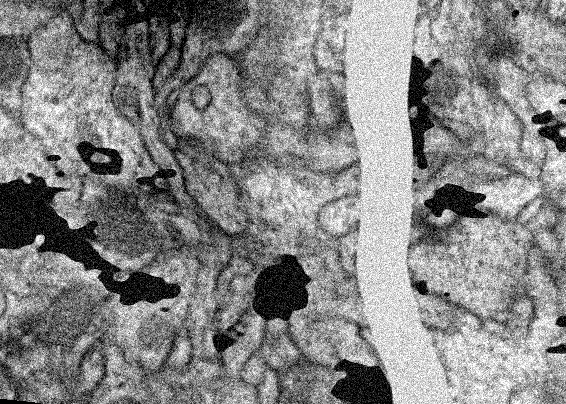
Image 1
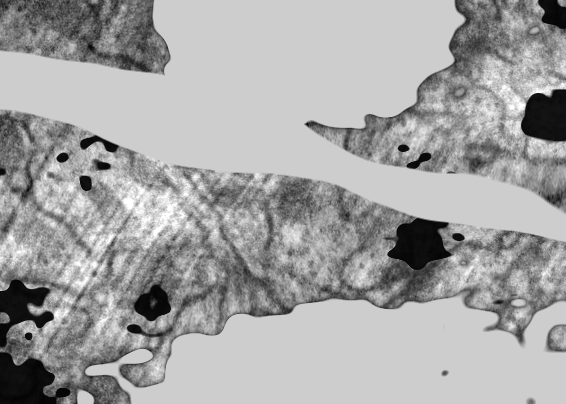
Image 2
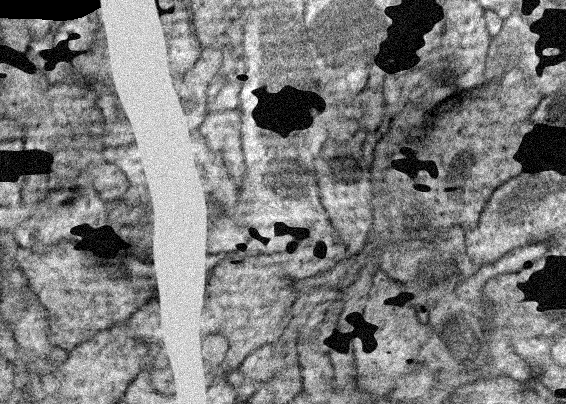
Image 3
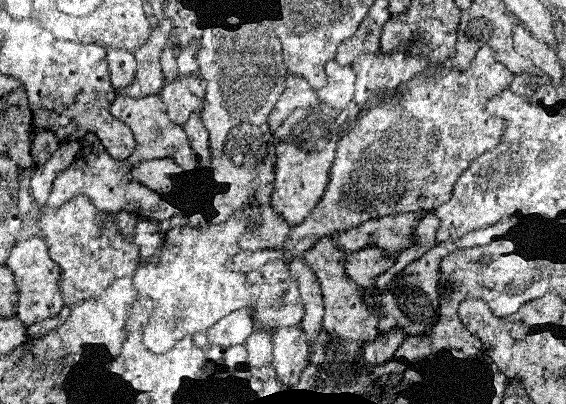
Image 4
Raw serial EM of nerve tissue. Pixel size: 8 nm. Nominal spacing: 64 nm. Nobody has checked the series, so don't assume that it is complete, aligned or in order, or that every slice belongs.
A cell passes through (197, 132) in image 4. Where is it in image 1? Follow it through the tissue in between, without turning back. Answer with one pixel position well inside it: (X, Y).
(322, 108)

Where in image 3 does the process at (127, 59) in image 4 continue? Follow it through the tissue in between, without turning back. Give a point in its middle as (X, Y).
(106, 98)

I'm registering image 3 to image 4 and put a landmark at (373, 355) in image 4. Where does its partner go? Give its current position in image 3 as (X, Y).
(403, 385)

